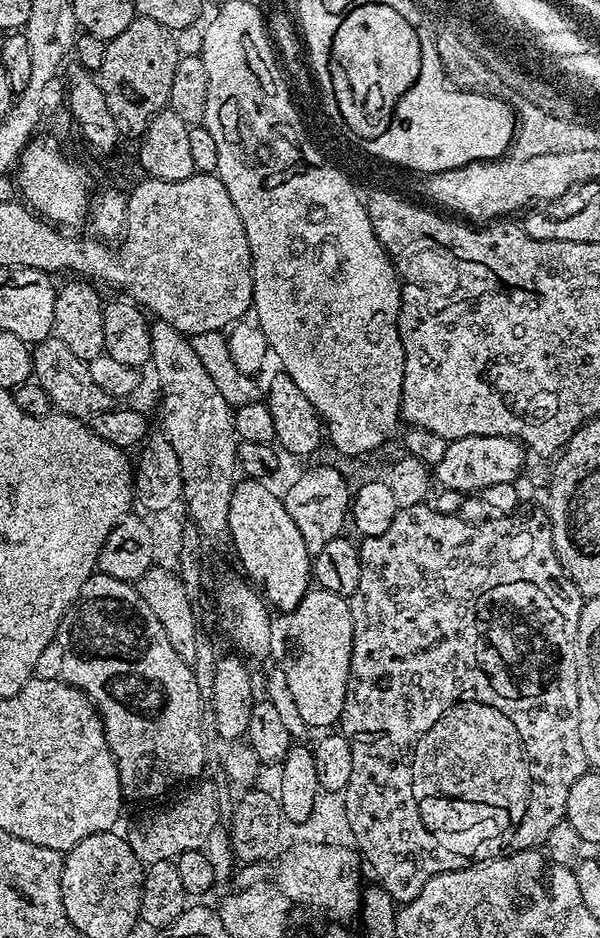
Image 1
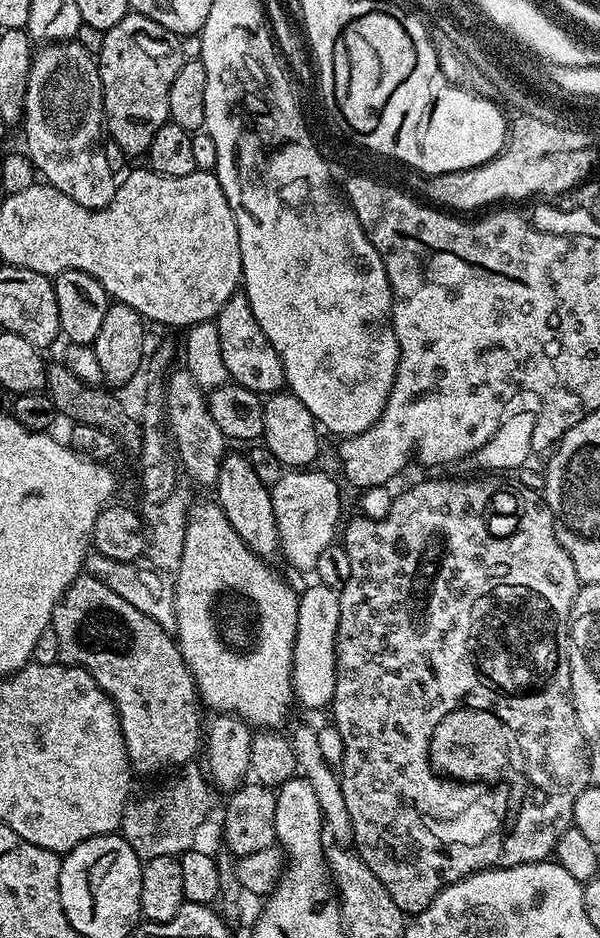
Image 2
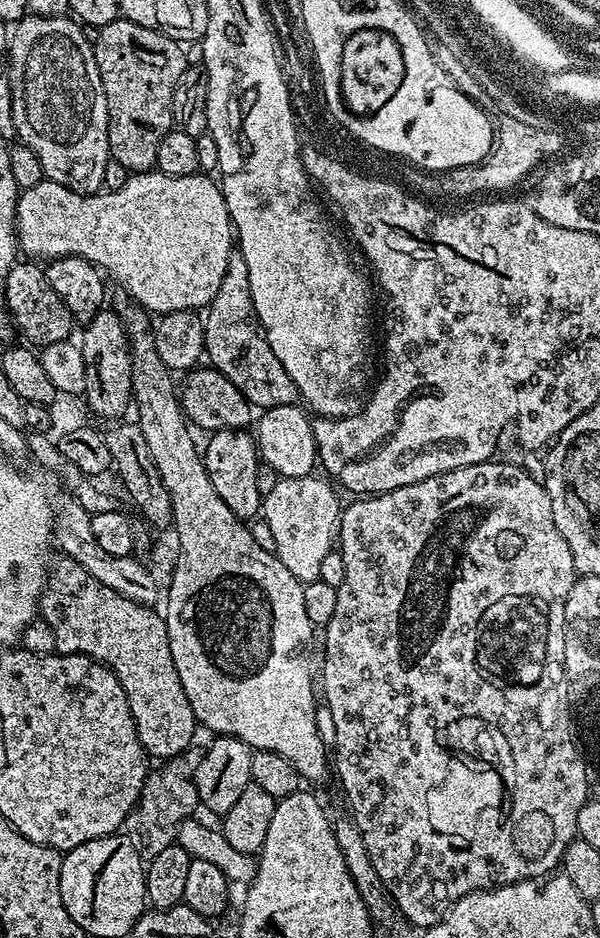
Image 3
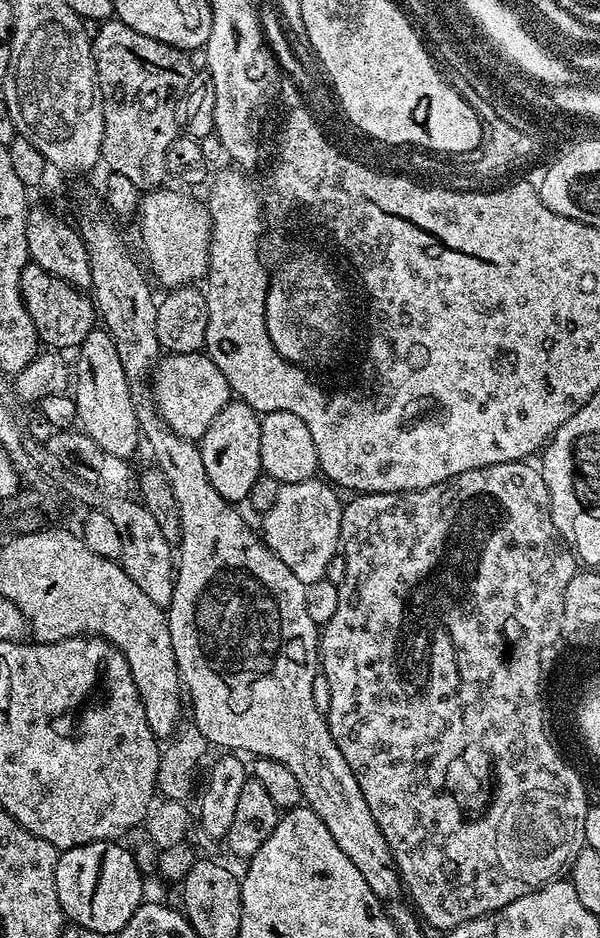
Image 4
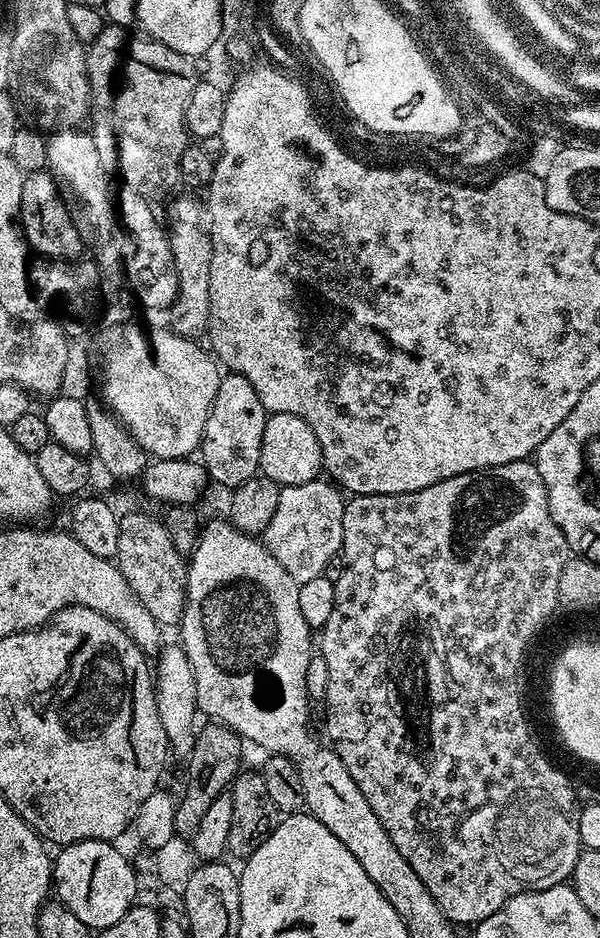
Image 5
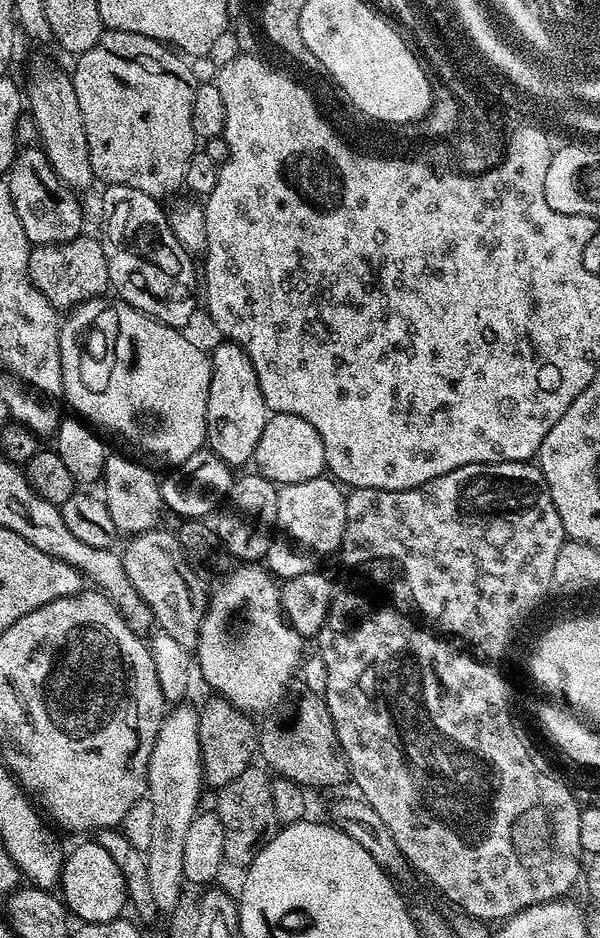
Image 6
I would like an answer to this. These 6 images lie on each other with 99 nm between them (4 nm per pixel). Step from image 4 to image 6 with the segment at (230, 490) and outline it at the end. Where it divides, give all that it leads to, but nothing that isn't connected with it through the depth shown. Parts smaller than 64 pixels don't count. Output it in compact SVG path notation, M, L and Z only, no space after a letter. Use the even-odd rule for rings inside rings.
M220 342L216 349L211 349L210 359L210 394L206 398L207 447L230 466L244 464L247 460L249 463L255 457L258 438L262 438L270 415L258 386L254 362L250 362L242 345L231 342Z

